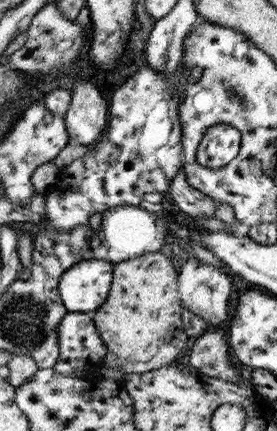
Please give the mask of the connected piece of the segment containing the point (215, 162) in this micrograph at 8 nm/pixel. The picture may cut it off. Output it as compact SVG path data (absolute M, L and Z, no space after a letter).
M215 125L205 131L198 147L198 163L213 169L231 164L238 155L242 134L231 125Z

